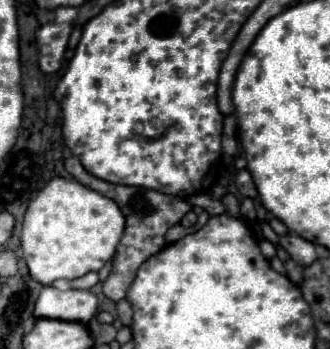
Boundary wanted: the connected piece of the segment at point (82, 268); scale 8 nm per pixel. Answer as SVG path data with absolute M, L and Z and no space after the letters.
M52 178L28 204L22 226L22 250L32 278L44 286L58 278L74 280L100 270L116 252L124 232L124 216L114 200L78 184Z

